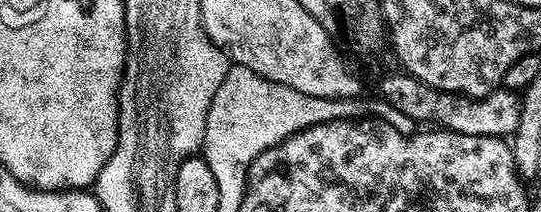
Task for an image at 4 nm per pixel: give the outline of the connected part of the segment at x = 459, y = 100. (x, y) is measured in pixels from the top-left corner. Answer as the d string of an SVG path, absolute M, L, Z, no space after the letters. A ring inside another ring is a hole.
M391 72L383 77L378 90L380 97L417 124L430 124L440 129L461 132L462 135L493 135L502 138L514 135L519 126L521 104L514 91L500 88L485 97L473 98L467 94L433 88L406 72Z

